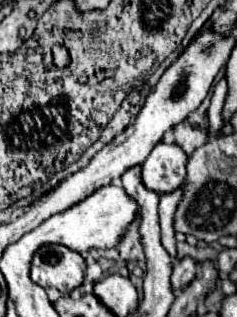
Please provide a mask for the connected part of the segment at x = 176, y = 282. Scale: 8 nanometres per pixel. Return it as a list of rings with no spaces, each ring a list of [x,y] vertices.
[[[182,258],[178,262],[174,262],[174,270],[172,270],[172,290],[180,292],[184,290],[196,276],[196,262],[192,258]]]

